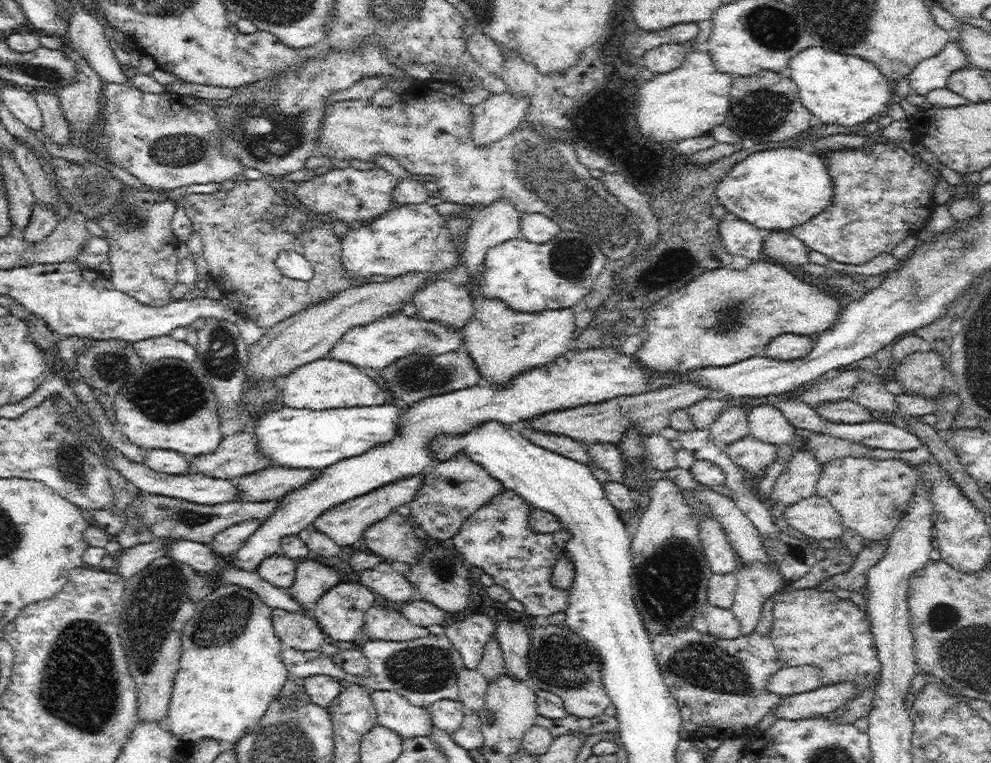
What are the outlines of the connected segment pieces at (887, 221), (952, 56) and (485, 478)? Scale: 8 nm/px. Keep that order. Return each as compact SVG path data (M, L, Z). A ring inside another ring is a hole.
M877 143L870 154L854 148L836 150L832 151L829 159L824 159L824 162L828 162L824 165L830 166L826 169L830 170L830 179L834 185L834 200L820 214L790 230L790 234L798 238L810 251L822 253L830 260L842 264L860 265L874 260L884 252L892 253L894 248L906 238L914 237L932 218L932 210L936 206L933 190L942 175L931 175L930 172L937 169L924 161L918 162L905 149Z
M954 37L946 48L936 56L923 60L908 75L913 94L921 99L925 93L938 88L946 88L948 77L958 69L970 66L967 56Z
M460 453L451 459L440 462L423 478L418 496L408 504L411 510L411 523L424 529L432 538L452 539L458 534L462 523L499 496L506 488L492 477L484 467L472 461L468 455Z

